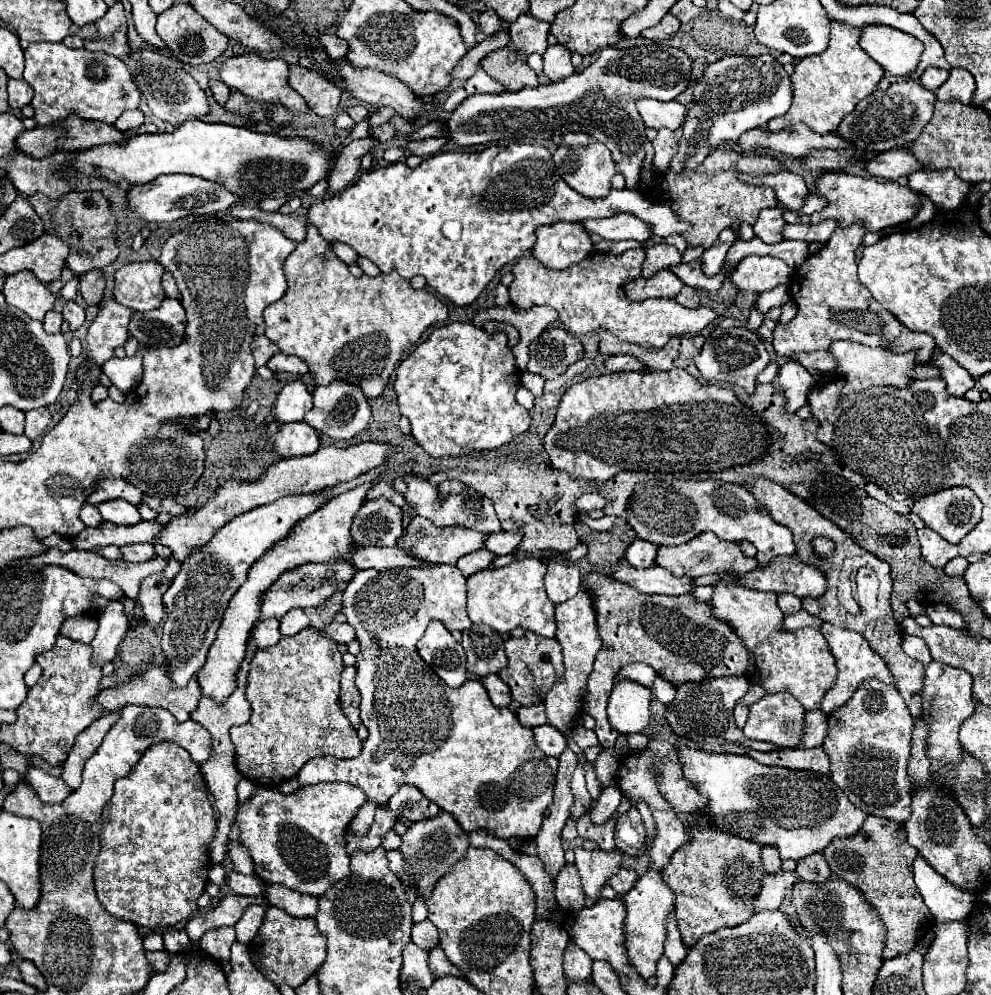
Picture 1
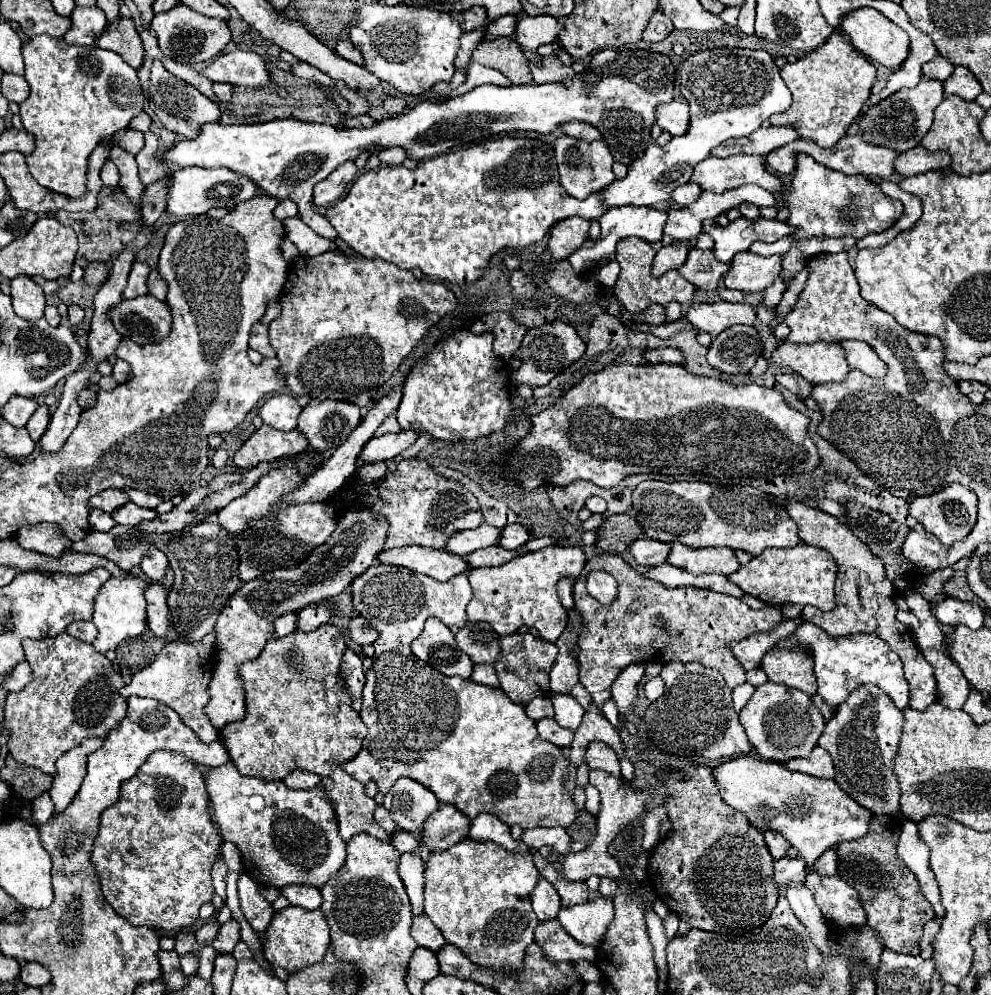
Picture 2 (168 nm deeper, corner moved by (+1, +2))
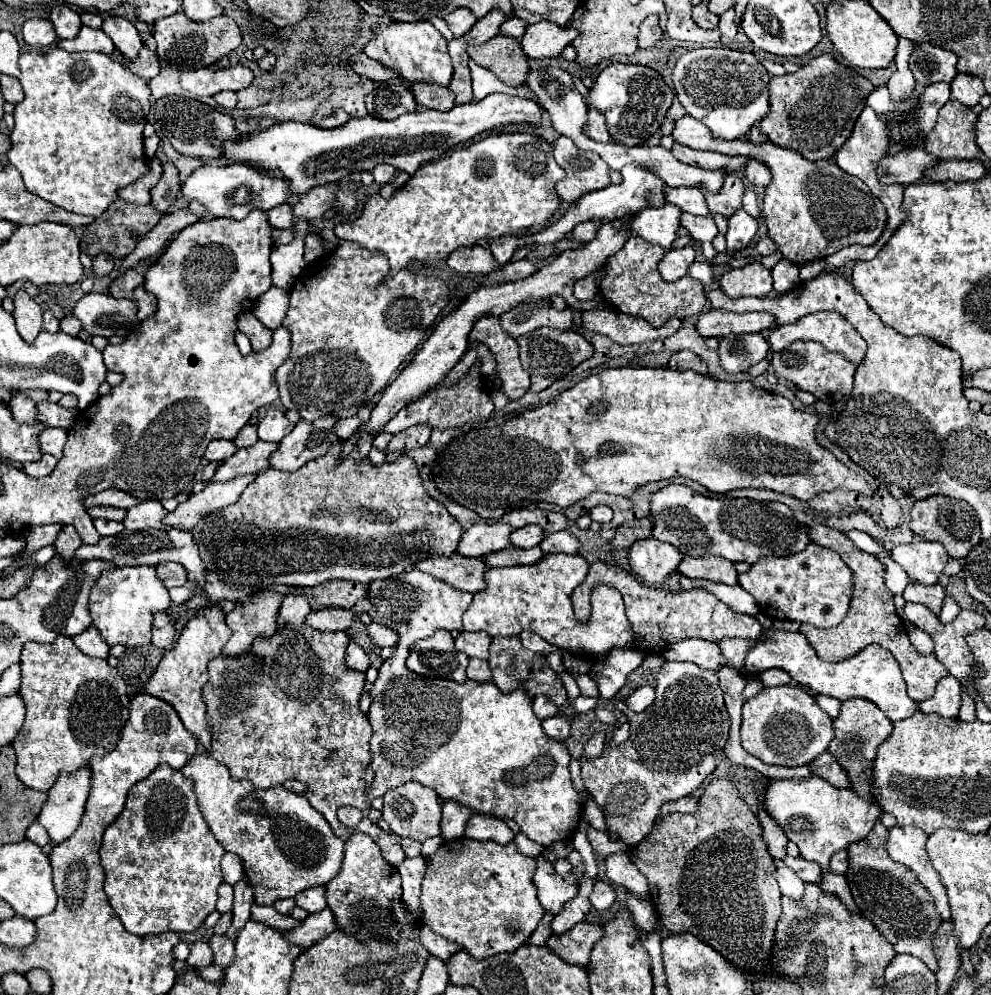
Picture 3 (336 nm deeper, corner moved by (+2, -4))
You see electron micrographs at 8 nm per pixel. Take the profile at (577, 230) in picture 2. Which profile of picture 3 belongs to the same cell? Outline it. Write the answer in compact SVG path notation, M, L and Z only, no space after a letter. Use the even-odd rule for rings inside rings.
M585 221L585 223L581 223L581 225L577 225L577 227L573 229L573 237L575 237L577 241L589 243L591 239L595 239L597 231L599 231L599 227L597 227L593 221Z

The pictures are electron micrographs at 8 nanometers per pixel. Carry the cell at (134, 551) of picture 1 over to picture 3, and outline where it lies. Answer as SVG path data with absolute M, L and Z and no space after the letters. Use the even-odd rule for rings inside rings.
M159 563L157 565L157 573L161 575L161 581L165 587L181 587L187 583L187 571L183 565L179 563Z

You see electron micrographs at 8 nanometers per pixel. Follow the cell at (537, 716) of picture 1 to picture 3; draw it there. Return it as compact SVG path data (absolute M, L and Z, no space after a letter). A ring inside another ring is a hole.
M537 697L535 701L533 701L533 711L535 711L535 715L539 717L539 719L547 719L547 717L555 717L557 713L559 713L559 709L547 699L547 697Z

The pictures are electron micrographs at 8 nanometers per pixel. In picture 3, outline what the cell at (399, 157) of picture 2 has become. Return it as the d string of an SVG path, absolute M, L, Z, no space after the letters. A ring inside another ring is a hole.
M377 165L375 169L373 169L373 177L375 177L375 183L377 185L387 185L387 183L391 183L393 179L395 179L395 169L391 167L391 165Z

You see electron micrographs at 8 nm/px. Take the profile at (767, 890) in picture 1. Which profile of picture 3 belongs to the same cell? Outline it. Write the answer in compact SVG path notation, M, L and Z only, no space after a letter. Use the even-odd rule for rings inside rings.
M789 855L783 861L785 861L785 865L789 865L799 875L799 879L803 879L807 883L819 883L821 881L821 867L815 861L807 861L801 857L793 859Z

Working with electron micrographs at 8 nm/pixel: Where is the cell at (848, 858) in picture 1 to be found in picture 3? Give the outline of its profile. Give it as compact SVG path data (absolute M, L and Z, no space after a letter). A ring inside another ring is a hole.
M877 821L875 827L871 829L871 833L863 841L857 841L847 849L849 851L849 869L847 869L845 877L849 881L849 889L853 893L853 899L859 907L859 911L877 927L877 931L893 945L893 949L897 953L907 953L907 955L919 957L935 973L937 971L937 957L933 953L933 935L937 933L937 929L941 925L941 915L937 913L937 909L933 905L933 897L921 885L921 881L915 877L915 873L911 869L907 869L905 865L895 863L889 857L889 853L885 851L887 835L889 835L889 831L885 829L885 825L881 821Z

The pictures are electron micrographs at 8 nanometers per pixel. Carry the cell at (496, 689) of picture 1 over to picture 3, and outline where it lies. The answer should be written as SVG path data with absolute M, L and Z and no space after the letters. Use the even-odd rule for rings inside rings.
M469 659L467 665L467 677L473 681L491 681L491 669L489 663L483 659Z

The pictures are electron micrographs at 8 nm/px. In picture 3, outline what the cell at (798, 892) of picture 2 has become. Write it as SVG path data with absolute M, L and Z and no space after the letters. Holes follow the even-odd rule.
M775 859L775 879L779 883L779 889L783 895L793 897L793 899L801 899L803 897L803 881L789 869L785 867L785 863L781 859Z

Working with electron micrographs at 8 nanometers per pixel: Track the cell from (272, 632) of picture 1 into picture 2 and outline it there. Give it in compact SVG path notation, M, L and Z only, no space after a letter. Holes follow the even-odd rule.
M296 613L282 615L282 617L278 617L278 619L274 621L274 637L276 637L276 639L290 635L294 629L296 629Z

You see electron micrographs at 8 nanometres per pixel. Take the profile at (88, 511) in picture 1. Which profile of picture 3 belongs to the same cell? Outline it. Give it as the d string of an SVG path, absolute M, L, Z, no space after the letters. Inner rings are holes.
M95 519L95 529L105 537L105 535L117 535L117 533L121 533L125 527L123 527L123 523L117 523L117 521Z

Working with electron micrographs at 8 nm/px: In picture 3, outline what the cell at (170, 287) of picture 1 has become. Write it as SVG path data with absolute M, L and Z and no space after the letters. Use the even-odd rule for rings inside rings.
M137 287L133 291L133 301L137 303L137 317L143 321L147 317L151 317L157 311L157 301L151 293L147 293L143 287Z

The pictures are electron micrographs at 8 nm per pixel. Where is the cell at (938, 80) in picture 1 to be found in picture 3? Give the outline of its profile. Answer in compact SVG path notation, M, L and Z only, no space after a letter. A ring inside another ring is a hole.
M919 43L913 49L913 57L909 59L909 67L915 75L915 91L923 93L923 89L931 83L951 83L957 75L957 55L935 47L931 43Z

